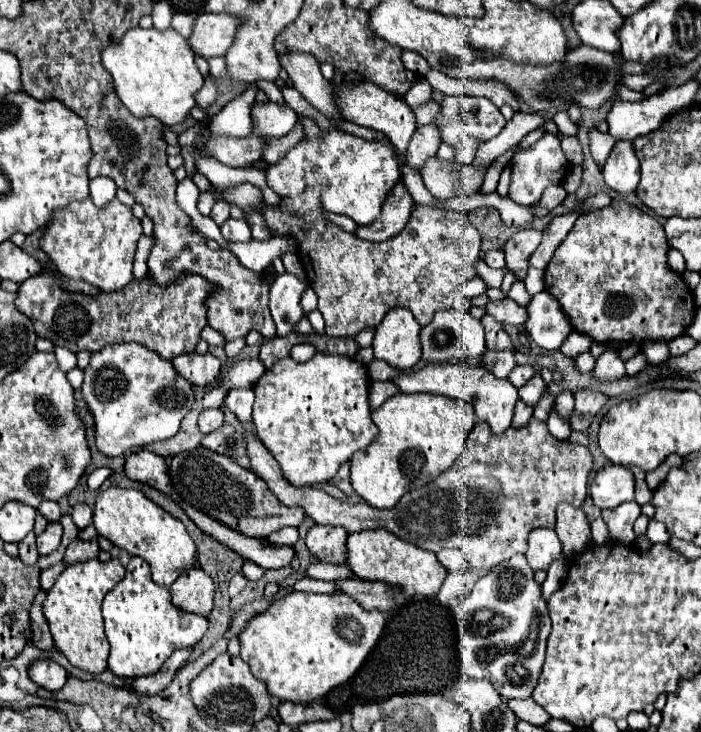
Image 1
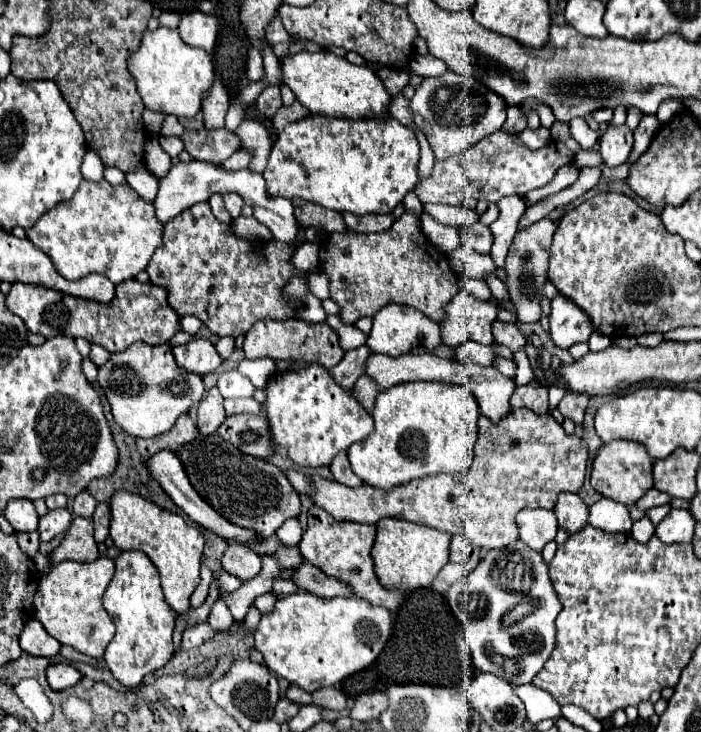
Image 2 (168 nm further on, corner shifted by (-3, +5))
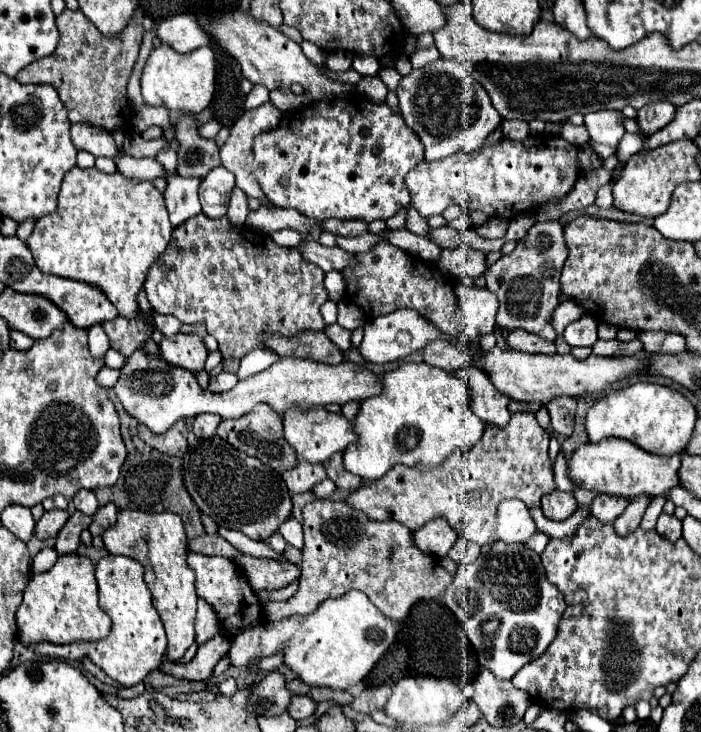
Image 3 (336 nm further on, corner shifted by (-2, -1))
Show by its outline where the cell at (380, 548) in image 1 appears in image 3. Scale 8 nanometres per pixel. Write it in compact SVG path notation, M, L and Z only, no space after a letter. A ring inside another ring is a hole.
M434 518L426 522L418 532L414 532L416 546L432 556L444 558L452 544L456 542L458 534L450 528L450 524L444 518Z

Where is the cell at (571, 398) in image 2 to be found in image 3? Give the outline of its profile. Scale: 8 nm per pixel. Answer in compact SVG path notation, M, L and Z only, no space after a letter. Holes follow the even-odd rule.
M558 396L552 398L546 404L550 412L550 426L560 436L570 436L574 428L574 412L576 412L576 400L570 396Z

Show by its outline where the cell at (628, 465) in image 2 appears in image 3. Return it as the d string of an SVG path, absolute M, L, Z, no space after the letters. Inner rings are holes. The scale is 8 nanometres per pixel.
M606 438L596 444L586 442L578 446L570 458L568 476L572 482L576 482L584 490L592 490L596 494L624 496L626 500L632 500L642 492L650 496L660 496L660 494L666 494L670 488L678 486L680 466L682 466L680 454L656 456L656 454L644 452L642 448L636 448L636 444L628 440Z

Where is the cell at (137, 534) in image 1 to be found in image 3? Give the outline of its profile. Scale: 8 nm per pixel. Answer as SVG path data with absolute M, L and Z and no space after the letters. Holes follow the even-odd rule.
M120 510L118 522L102 534L104 548L110 554L124 554L144 566L144 582L152 594L152 604L166 628L168 656L178 660L194 644L196 620L196 588L194 572L186 568L186 532L182 520L174 512L148 514L140 510Z

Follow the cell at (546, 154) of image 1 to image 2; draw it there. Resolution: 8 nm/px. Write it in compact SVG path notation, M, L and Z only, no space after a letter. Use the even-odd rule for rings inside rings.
M505 132L491 134L489 138L477 142L477 146L471 146L469 150L453 158L447 158L443 162L437 160L431 178L425 182L417 182L415 192L421 202L433 204L461 205L465 196L497 202L501 196L523 196L545 186L553 178L555 170L569 164L571 160L573 154L563 144L549 142L539 150L529 150L517 140L511 140Z

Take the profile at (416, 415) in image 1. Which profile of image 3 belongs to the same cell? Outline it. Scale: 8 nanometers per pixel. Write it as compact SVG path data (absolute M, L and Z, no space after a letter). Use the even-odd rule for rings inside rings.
M406 362L400 368L386 372L380 376L382 392L378 396L370 396L360 402L360 410L356 418L352 420L354 430L358 434L358 440L352 442L344 450L344 468L362 480L380 480L388 470L392 470L396 464L406 466L436 466L444 460L444 456L450 456L456 448L472 448L480 436L484 434L486 422L480 420L470 404L468 404L468 392L460 378L440 370L432 368L428 364L414 364Z

